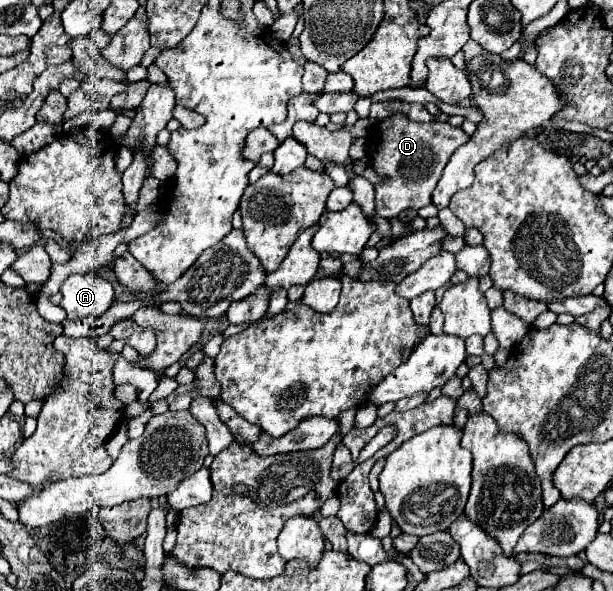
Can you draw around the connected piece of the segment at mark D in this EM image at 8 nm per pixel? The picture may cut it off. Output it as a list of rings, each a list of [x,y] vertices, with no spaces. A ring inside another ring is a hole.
[[[397,112],[389,118],[371,126],[369,132],[369,148],[367,156],[379,176],[387,176],[389,180],[375,184],[375,204],[377,214],[381,218],[397,218],[405,210],[421,210],[431,204],[431,192],[451,158],[451,154],[469,140],[469,136],[461,128],[453,128],[447,122],[419,124],[411,122],[405,114]]]

